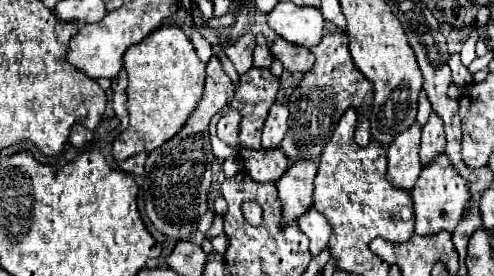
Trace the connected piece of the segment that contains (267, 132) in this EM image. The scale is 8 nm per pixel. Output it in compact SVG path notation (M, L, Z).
M275 103L269 109L269 115L267 115L265 127L263 127L263 143L261 143L261 147L265 151L277 149L279 143L283 141L283 135L287 133L287 117L289 117L289 109L285 105Z

